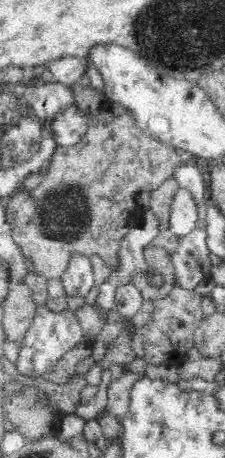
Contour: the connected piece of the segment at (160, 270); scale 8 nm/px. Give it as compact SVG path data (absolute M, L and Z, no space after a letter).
M154 245L145 248L144 255L148 261L147 267L152 267L152 275L162 277L162 285L156 289L142 289L144 297L154 297L155 301L164 297L172 285L174 285L174 267L168 251L155 247Z

